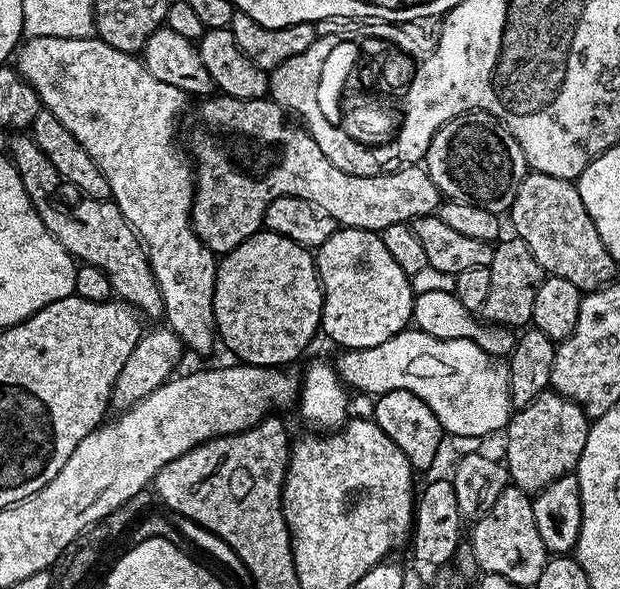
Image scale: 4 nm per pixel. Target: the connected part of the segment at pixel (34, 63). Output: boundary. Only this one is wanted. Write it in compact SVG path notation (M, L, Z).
M31 36L17 49L16 67L42 99L43 109L56 114L56 118L64 122L68 134L72 134L72 138L88 150L92 162L100 166L100 174L108 178L114 204L134 227L150 259L156 286L160 286L165 323L182 339L189 351L190 348L194 352L212 351L214 344L216 348L214 291L218 260L216 253L198 237L190 220L194 205L194 166L183 145L181 148L174 137L174 119L186 108L186 93L176 90L176 86L168 86L168 82L160 82L160 78L152 78L135 53L116 50L116 46L108 46L108 42L94 36Z

